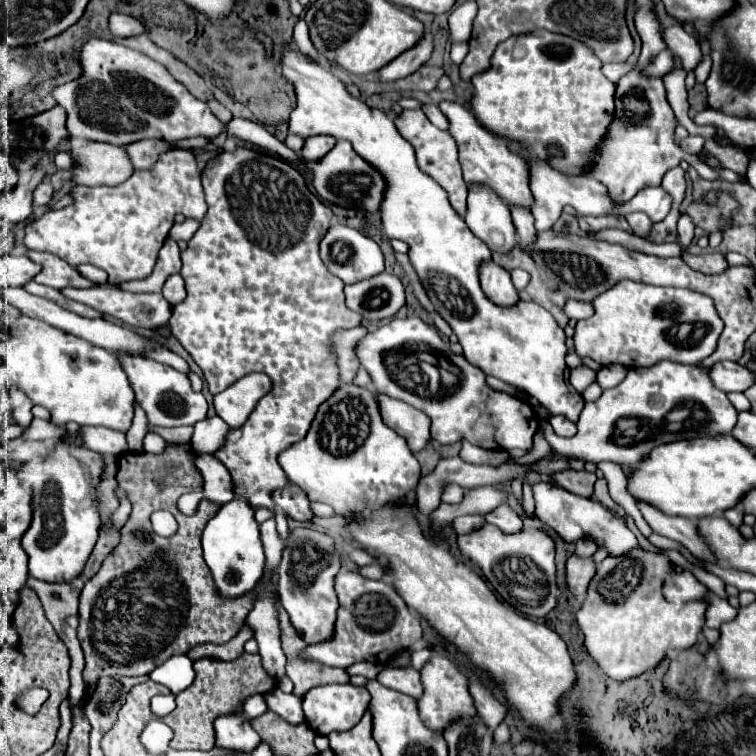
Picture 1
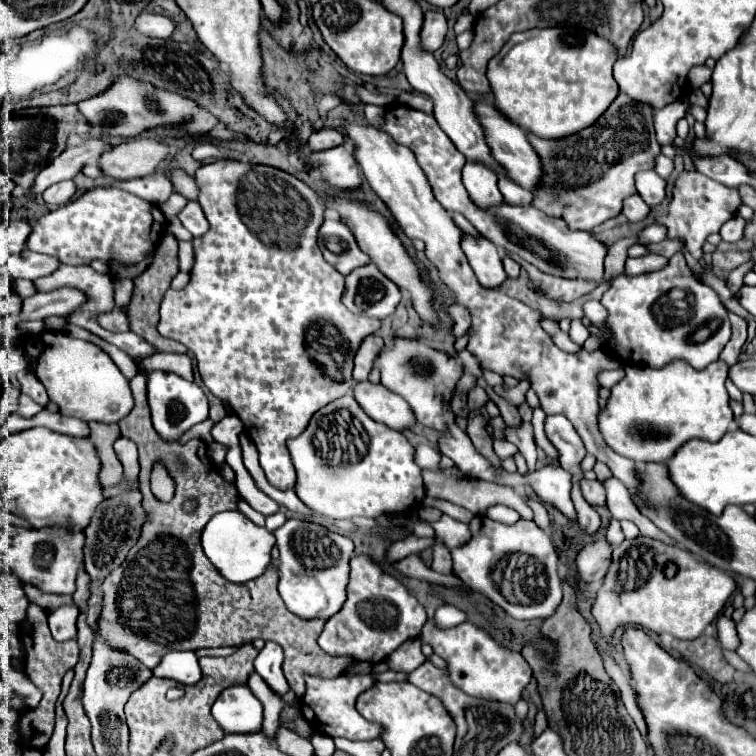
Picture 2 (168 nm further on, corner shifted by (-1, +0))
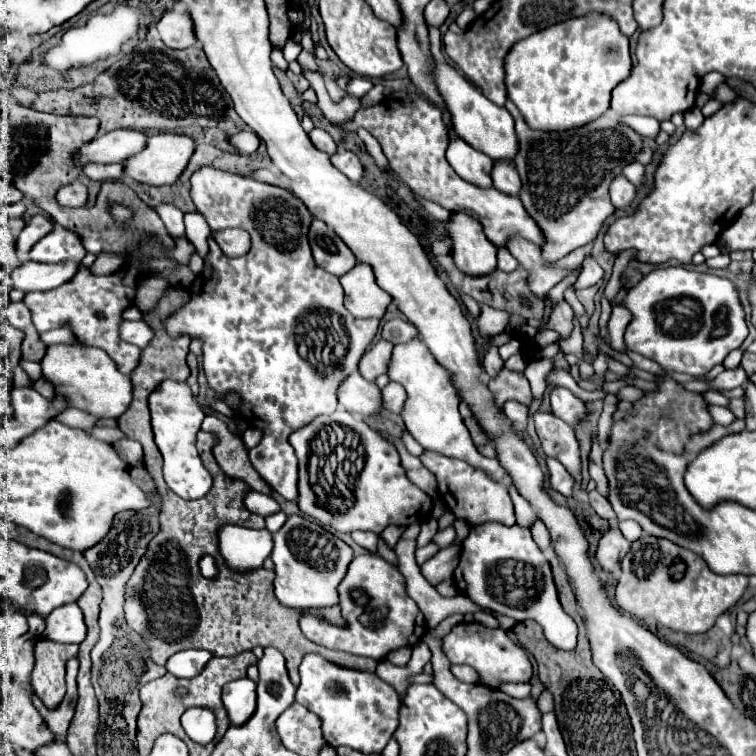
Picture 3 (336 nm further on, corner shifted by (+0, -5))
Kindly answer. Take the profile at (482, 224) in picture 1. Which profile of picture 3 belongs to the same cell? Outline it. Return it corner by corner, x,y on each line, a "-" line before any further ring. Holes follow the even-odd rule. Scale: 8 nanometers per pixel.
453,138
447,146
447,162
453,166
453,170
467,182
477,184
481,188
489,188
491,186
491,168
493,168
493,160
471,148
465,140
461,138

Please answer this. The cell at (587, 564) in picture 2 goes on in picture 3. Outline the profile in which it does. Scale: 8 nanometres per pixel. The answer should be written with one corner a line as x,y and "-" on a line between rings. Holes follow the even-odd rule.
611,526
599,542
597,562
609,570
613,576
621,574
621,556
629,552
629,542
621,536
617,526

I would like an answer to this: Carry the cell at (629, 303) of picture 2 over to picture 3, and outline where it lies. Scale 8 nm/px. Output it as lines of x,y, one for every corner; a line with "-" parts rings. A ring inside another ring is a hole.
679,266
659,268
631,288
623,304
633,312
625,334
627,348
659,362
665,370
695,378
723,364
725,356
739,348
749,334
735,284
715,274
691,272

